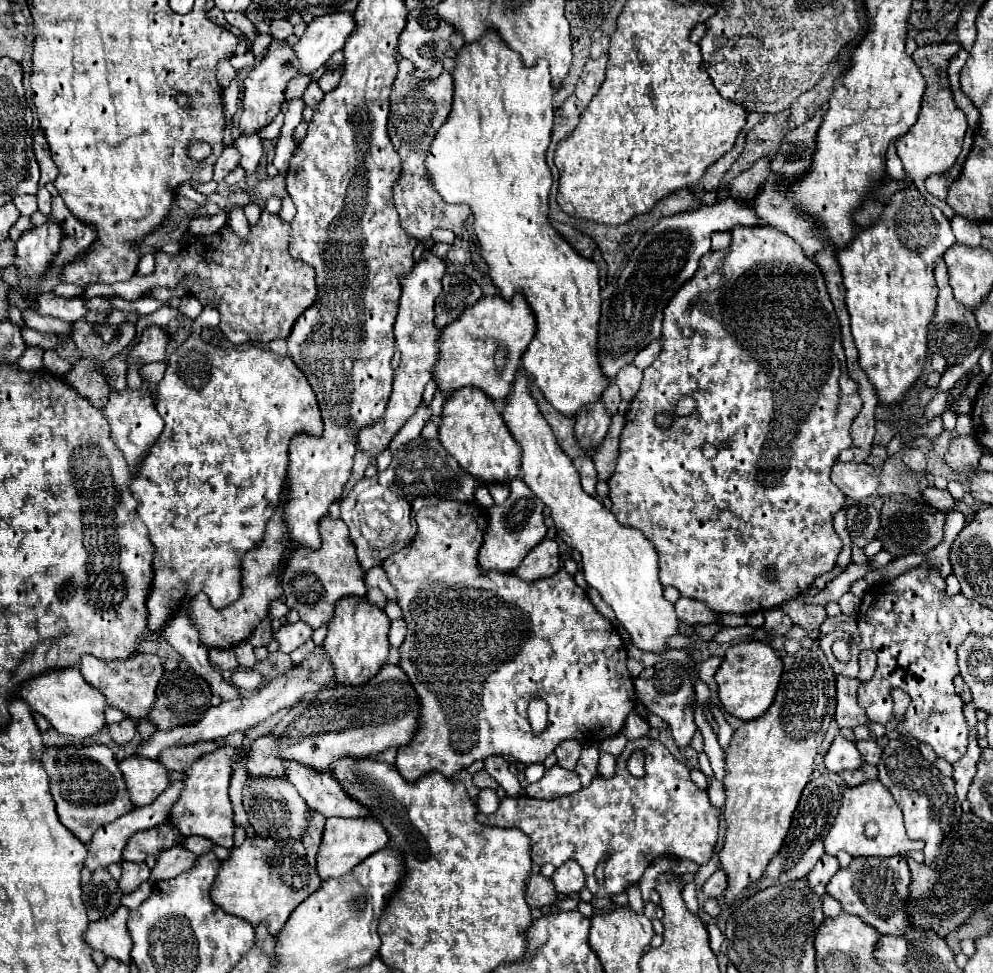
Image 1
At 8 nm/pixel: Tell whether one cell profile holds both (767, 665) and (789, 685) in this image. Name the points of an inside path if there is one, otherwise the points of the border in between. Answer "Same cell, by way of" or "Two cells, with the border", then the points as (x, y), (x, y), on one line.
Two cells, with the border (738, 722), (757, 719), (760, 715), (765, 714), (768, 707), (773, 703), (783, 671), (781, 655)

